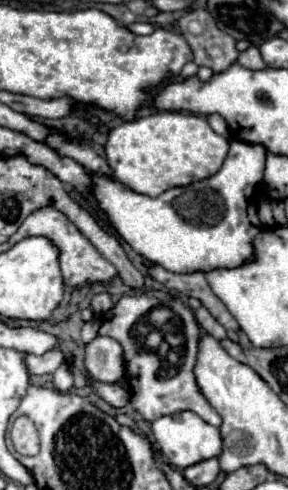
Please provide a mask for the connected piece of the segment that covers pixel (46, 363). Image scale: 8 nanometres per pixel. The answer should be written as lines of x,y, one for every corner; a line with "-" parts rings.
48,350
48,354
42,354
42,356
30,354
24,358
24,362
30,374
54,374
54,370
64,362
64,352

